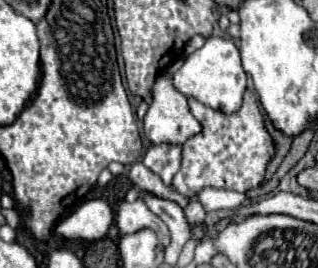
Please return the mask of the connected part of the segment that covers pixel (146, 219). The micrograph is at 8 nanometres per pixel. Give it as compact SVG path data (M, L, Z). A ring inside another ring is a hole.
M137 199L135 203L123 201L119 205L117 227L125 235L141 231L141 229L153 229L163 245L169 243L169 229L167 229L167 225L155 213L151 213L149 207L141 199Z

